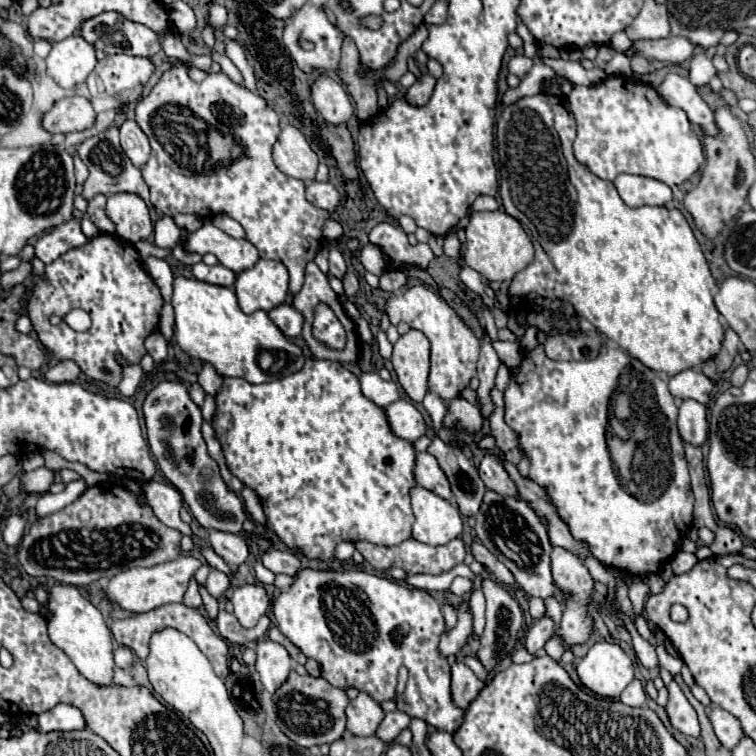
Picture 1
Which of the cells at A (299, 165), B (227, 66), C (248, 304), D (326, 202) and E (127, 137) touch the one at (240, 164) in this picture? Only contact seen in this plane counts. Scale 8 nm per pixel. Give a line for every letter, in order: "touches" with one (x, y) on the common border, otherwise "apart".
A: touches (278, 167)
B: touches (231, 80)
C: touches (284, 266)
D: touches (313, 204)
E: touches (146, 136)

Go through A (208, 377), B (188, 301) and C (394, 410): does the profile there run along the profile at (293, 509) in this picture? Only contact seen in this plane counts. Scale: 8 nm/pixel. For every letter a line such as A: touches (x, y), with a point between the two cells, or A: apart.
A: touches (220, 389)
B: touches (266, 381)
C: touches (391, 430)

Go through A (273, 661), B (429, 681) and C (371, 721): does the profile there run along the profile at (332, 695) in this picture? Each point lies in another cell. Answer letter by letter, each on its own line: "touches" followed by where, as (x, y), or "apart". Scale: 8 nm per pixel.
A: touches (282, 683)
B: touches (330, 683)
C: touches (345, 715)

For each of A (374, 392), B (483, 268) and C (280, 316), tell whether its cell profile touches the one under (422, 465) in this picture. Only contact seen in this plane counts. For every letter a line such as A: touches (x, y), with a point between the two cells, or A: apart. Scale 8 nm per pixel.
A: apart
B: apart
C: apart

